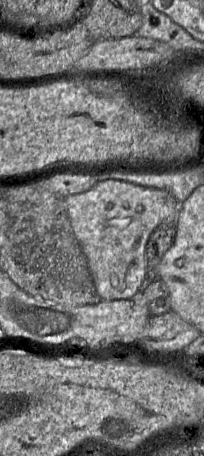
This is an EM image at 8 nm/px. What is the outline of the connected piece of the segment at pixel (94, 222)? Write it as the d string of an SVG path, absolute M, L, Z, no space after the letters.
M105 180L105 181L100 181L100 182L97 182L91 189L89 189L88 191L86 192L82 192L82 193L79 193L79 194L74 194L74 195L70 195L70 196L67 196L67 197L64 197L63 198L64 200L64 205L65 205L65 208L67 210L67 213L68 213L68 217L69 217L69 220L70 220L70 224L71 224L71 227L72 227L72 230L74 232L74 235L75 235L75 238L82 250L82 253L86 259L86 262L87 262L87 265L88 265L88 268L90 270L90 273L91 273L91 277L92 277L92 280L93 280L93 284L95 286L95 289L97 291L97 294L99 295L100 299L101 300L120 300L120 299L129 299L131 297L133 297L138 291L144 289L145 287L148 286L148 284L150 283L149 282L149 278L147 277L147 266L146 266L146 244L148 242L148 239L151 235L151 233L159 226L161 225L162 223L175 223L175 230L176 230L176 223L177 223L177 219L178 219L178 213L179 213L179 205L181 203L179 203L174 196L172 196L169 192L165 191L165 190L160 190L160 189L155 189L155 188L148 188L148 187L142 187L142 186L139 186L139 185L135 185L135 184L132 184L132 183L129 183L129 182L124 182L124 181L120 181L120 180Z

